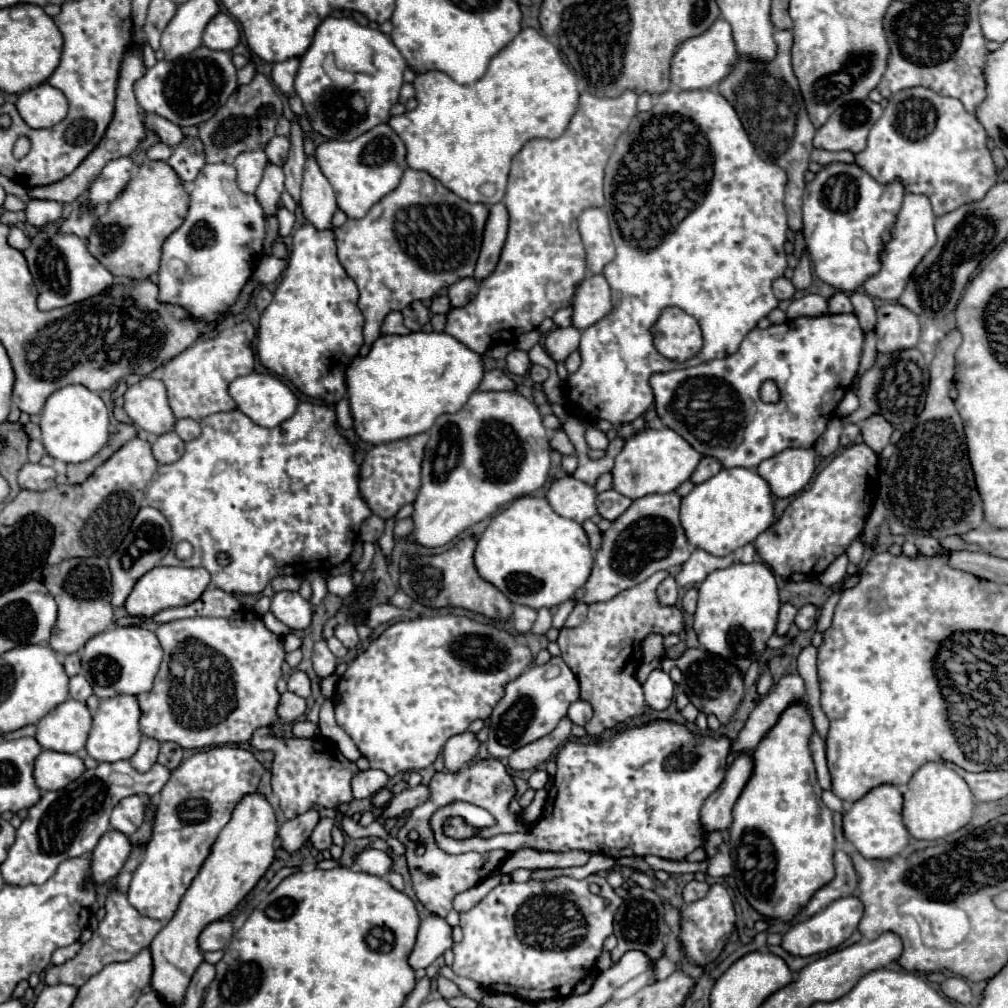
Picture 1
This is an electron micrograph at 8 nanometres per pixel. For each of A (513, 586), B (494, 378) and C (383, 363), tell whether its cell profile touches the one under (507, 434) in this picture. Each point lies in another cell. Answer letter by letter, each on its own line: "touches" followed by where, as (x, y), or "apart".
A: touches (509, 503)
B: touches (496, 390)
C: touches (445, 413)

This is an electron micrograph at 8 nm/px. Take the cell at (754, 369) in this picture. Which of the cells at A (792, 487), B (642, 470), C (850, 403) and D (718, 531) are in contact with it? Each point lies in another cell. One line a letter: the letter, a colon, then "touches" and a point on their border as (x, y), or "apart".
A: touches (782, 451)
B: touches (684, 439)
C: touches (840, 400)
D: touches (739, 466)

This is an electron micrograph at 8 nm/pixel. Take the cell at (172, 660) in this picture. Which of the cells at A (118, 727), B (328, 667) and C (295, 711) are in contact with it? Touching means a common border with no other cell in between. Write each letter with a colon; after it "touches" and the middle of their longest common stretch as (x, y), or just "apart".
A: touches (139, 717)
B: apart
C: touches (276, 708)

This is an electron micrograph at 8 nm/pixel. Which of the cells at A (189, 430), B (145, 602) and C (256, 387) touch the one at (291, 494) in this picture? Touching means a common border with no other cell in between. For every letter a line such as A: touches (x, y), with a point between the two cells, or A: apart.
A: touches (199, 435)
B: touches (190, 566)
C: touches (261, 425)

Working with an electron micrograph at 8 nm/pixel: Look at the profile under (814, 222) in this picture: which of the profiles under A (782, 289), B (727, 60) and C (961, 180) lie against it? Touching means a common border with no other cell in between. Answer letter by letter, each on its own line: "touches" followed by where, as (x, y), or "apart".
A: apart
B: apart
C: touches (879, 181)

